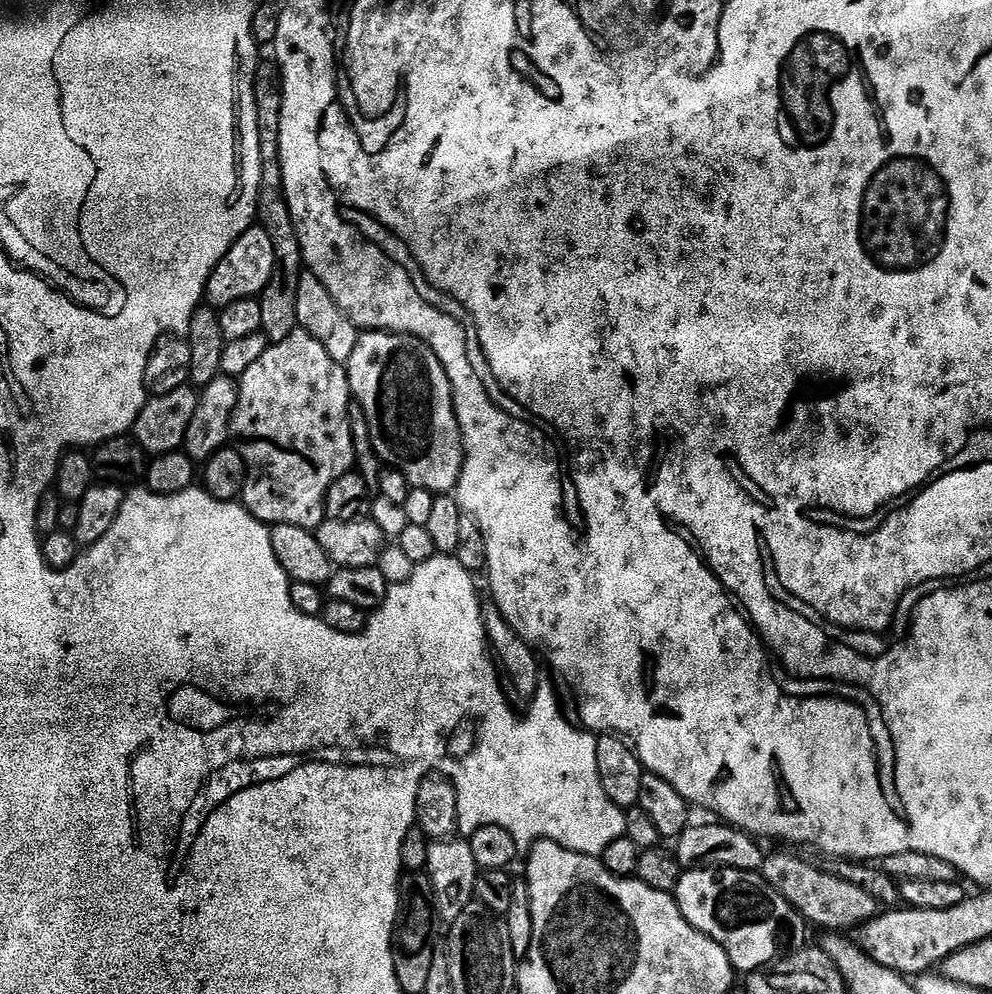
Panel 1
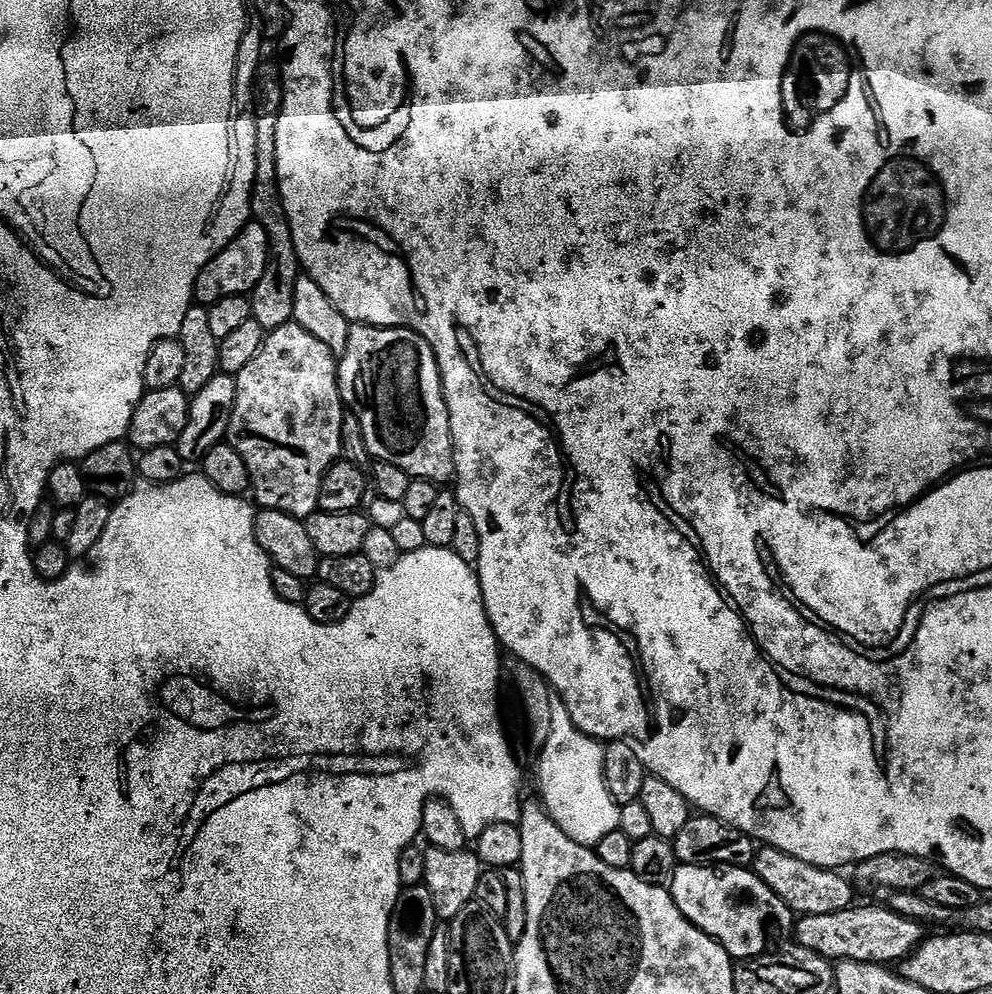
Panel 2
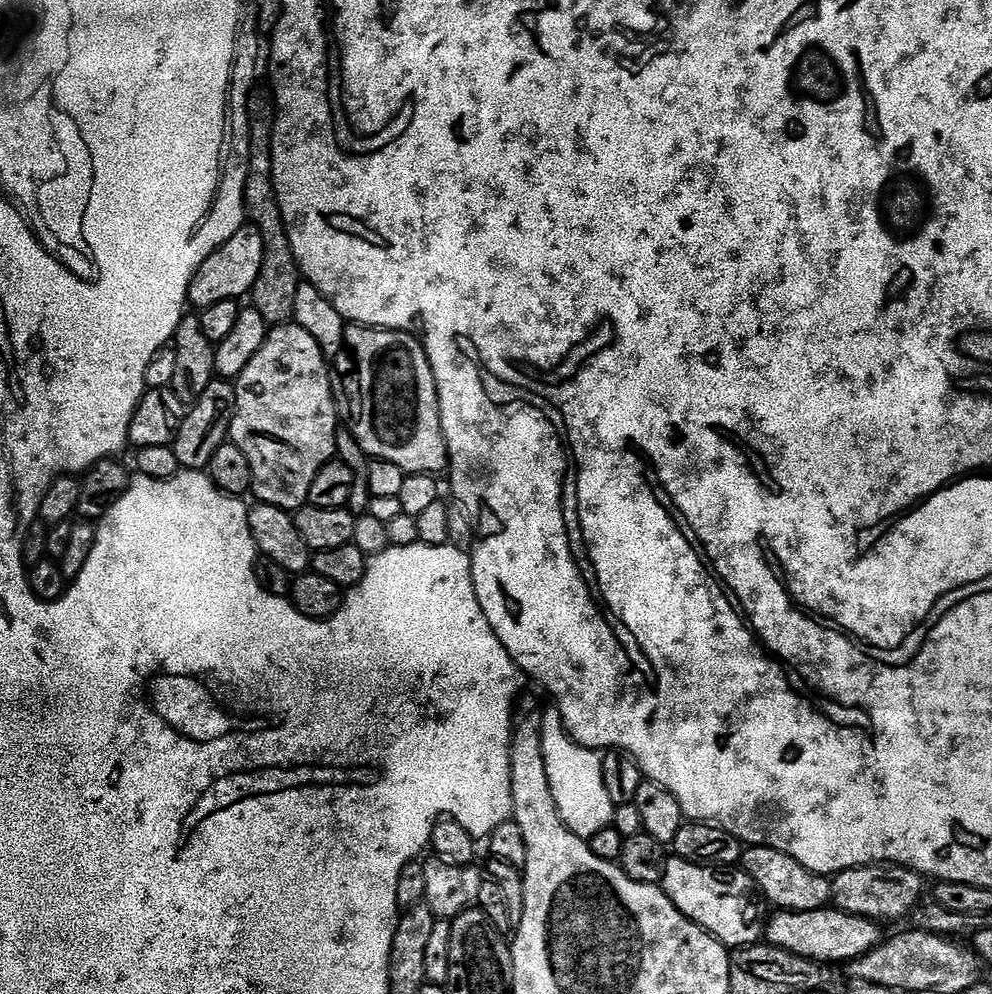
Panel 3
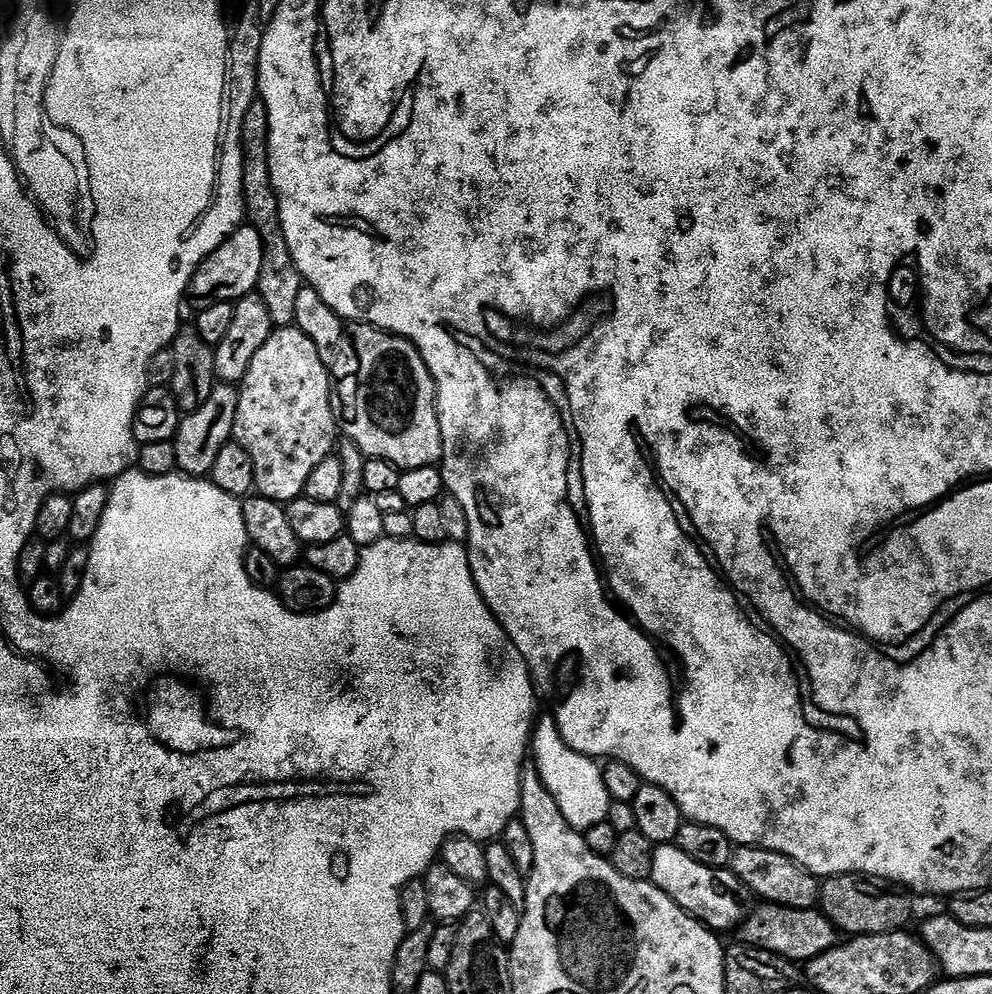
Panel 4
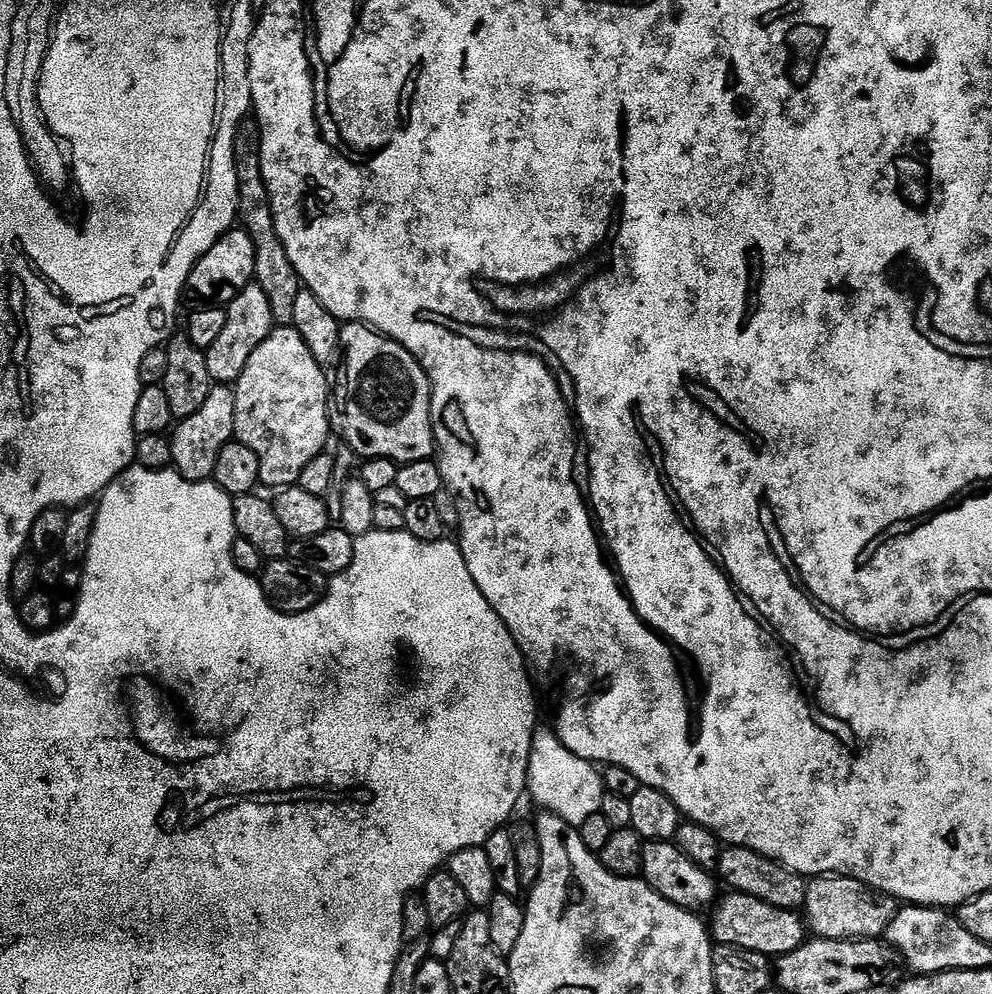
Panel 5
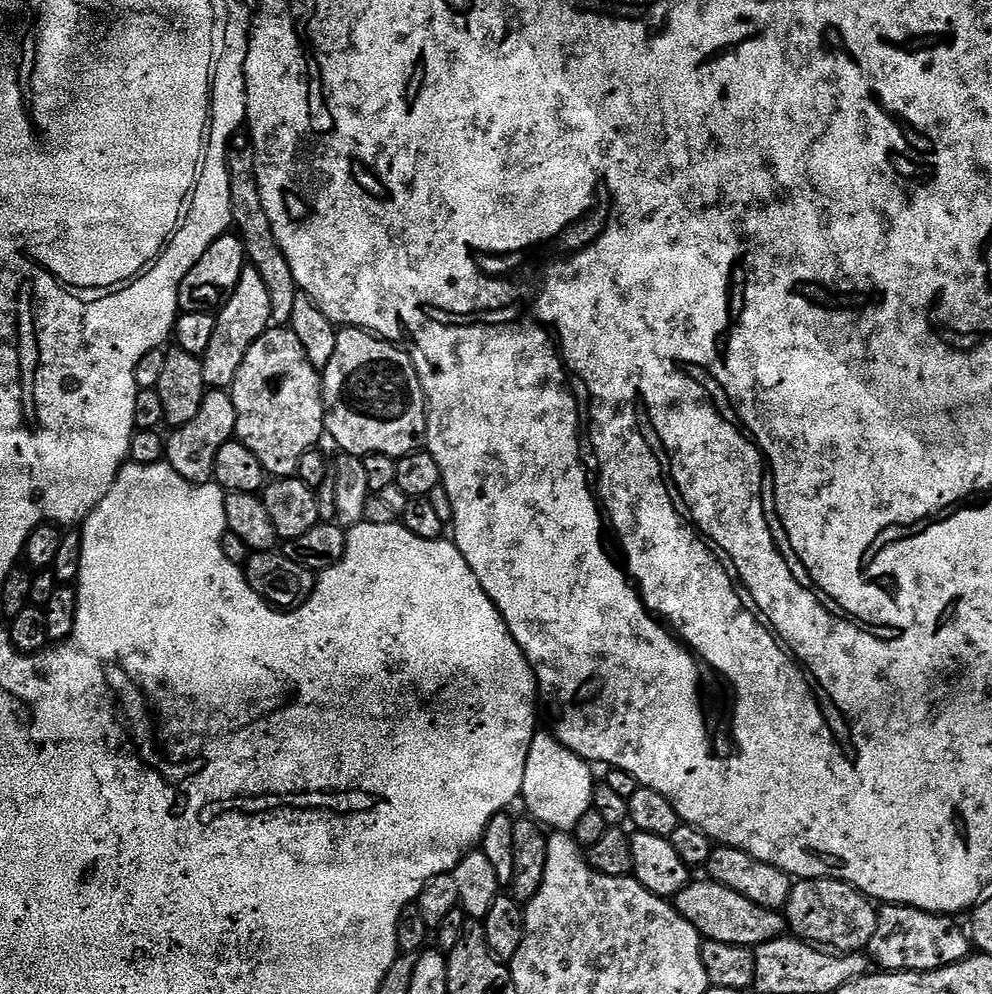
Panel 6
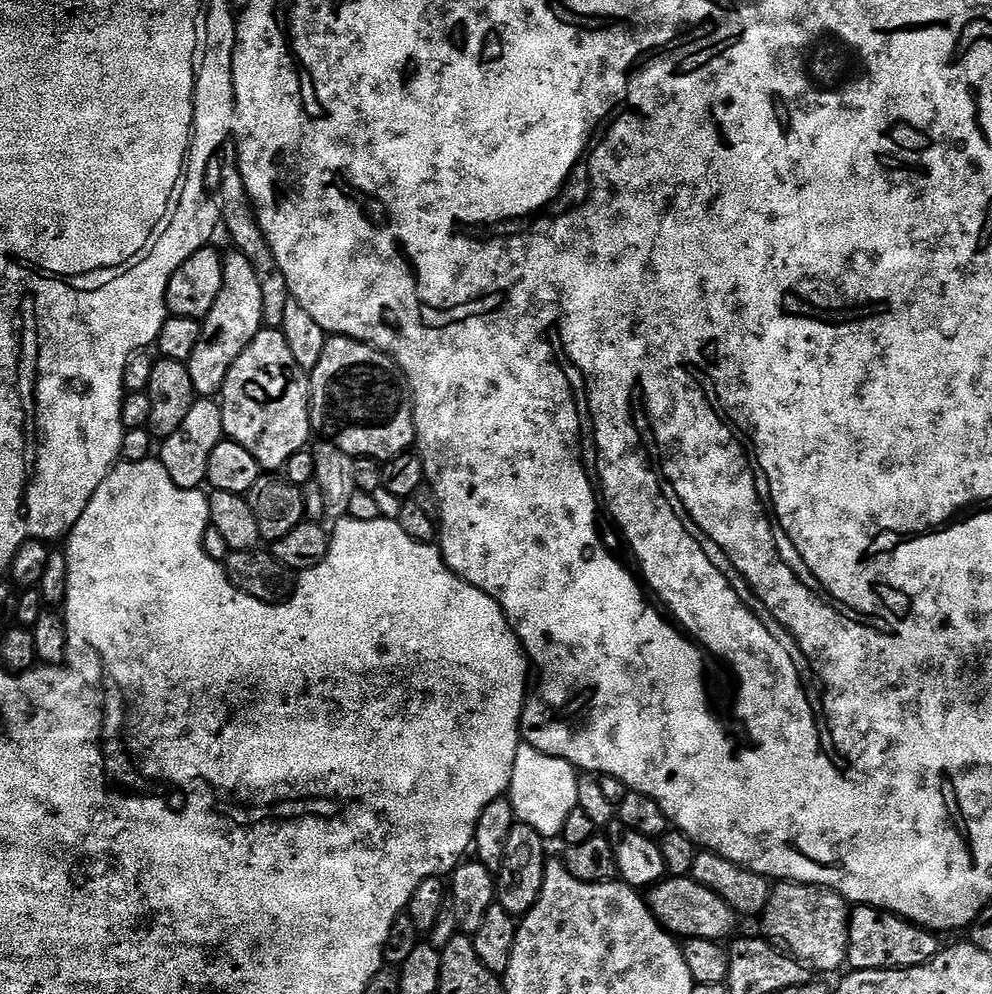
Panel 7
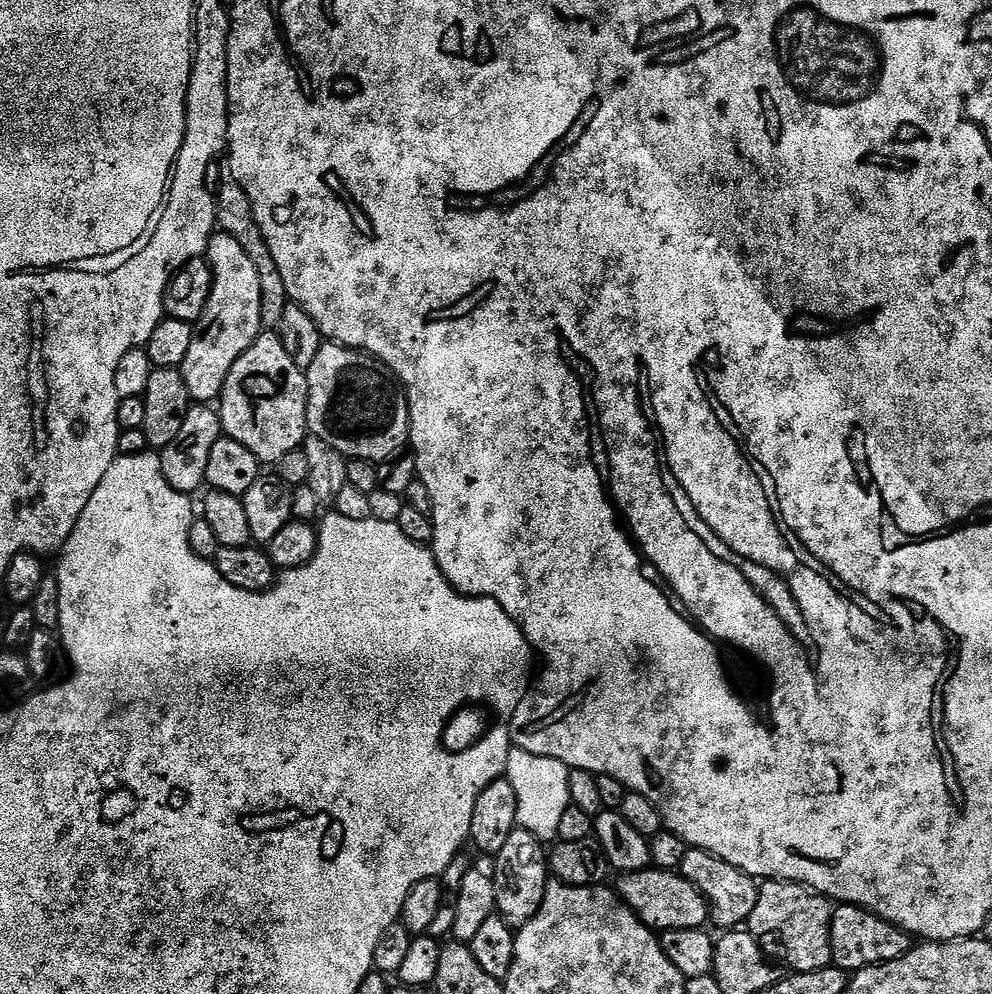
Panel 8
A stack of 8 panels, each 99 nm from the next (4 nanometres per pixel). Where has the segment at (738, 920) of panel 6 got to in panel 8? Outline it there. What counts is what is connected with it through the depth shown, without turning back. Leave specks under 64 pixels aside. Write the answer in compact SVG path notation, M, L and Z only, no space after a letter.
M646 867L640 872L625 872L614 884L621 900L640 917L648 928L657 933L670 930L704 928L710 920L708 900L679 871L663 872L660 868Z

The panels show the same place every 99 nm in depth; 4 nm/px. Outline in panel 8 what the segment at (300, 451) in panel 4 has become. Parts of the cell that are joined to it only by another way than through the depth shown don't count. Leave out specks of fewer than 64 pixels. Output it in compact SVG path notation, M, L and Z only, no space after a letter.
M272 330L261 331L256 341L230 366L226 386L220 392L218 401L220 426L223 435L242 442L250 454L254 454L265 465L275 466L286 454L297 451L303 445L308 431L308 378L305 369L294 366L294 358L286 354L279 335Z

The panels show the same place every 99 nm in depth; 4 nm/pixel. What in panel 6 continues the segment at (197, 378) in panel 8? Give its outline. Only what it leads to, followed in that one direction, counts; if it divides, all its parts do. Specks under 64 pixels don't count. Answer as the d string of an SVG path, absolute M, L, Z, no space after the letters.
M251 266L242 270L242 278L238 278L238 286L234 294L230 294L230 302L220 309L216 316L214 338L210 338L210 346L206 346L202 357L204 362L204 383L212 390L231 389L234 378L238 374L238 366L242 366L242 358L246 358L246 350L254 346L254 342L272 324L272 299L270 290L266 290L266 282L262 282L262 274Z

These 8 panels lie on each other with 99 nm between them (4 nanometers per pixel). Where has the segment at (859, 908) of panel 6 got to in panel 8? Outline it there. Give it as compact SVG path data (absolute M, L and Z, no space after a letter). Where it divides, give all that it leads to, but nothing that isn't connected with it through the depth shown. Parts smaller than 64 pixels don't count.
M764 880L758 888L758 900L754 902L754 910L750 910L750 918L746 925L760 941L765 953L777 952L793 973L822 970L832 964L830 950L830 922L832 921L833 901L821 892L814 892L805 884L793 884L791 880Z

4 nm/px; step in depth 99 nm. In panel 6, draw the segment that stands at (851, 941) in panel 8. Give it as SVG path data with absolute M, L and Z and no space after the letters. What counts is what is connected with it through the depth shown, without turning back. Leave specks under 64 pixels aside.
M884 904L876 917L878 926L874 926L874 938L870 938L866 952L877 969L885 972L929 972L967 960L970 955L969 933L965 929L963 932L953 917L918 910L908 904Z

